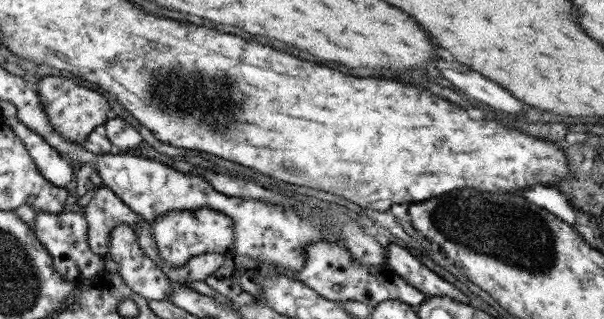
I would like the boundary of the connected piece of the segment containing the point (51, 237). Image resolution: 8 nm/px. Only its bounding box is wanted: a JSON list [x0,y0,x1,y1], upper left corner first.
[31,211,106,284]

